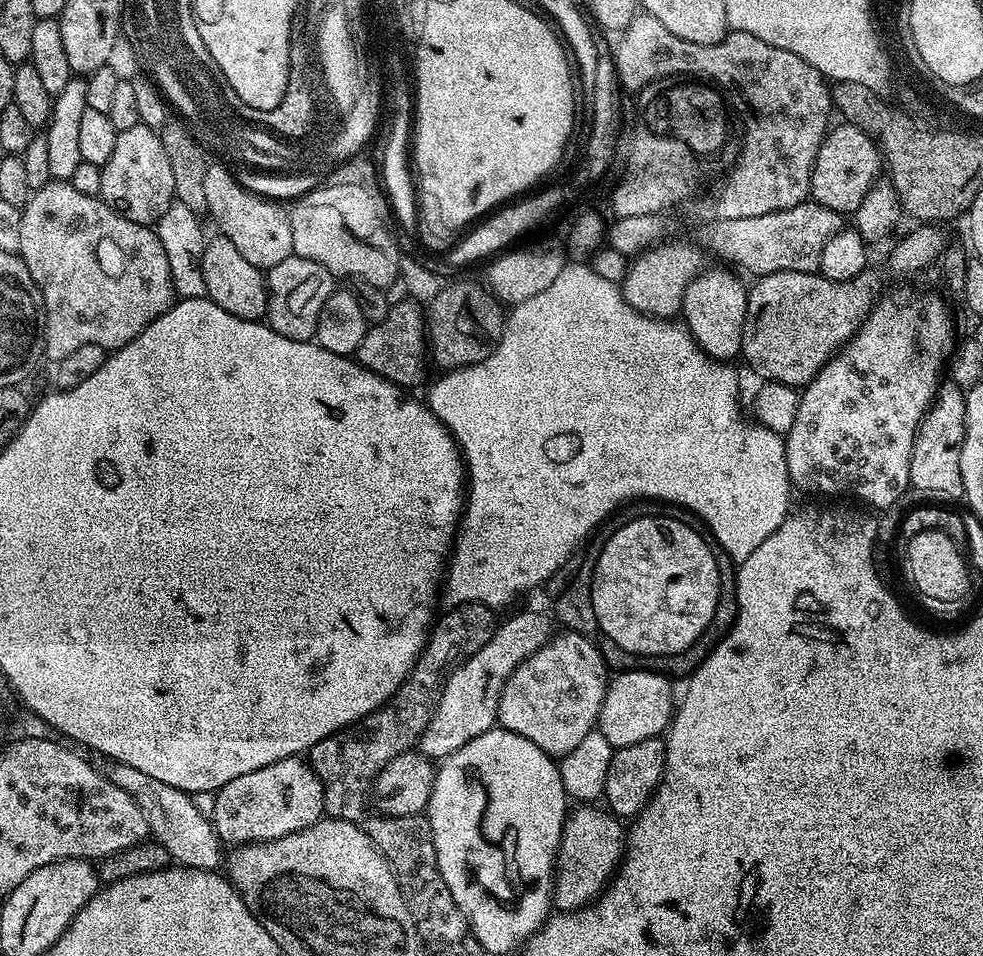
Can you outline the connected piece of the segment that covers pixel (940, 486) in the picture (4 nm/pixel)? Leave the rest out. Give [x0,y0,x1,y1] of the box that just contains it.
[910,383,966,502]

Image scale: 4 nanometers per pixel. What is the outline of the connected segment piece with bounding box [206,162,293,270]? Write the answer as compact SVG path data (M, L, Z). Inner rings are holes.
M220 162L209 163L206 170L207 215L217 224L219 235L230 238L238 254L250 262L250 266L267 270L278 266L286 257L293 255L290 218L280 209L275 199L257 194L251 187L243 188L232 177L233 169Z

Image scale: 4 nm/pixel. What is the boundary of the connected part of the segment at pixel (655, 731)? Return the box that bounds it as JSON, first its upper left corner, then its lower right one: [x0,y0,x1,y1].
[598,671,674,749]

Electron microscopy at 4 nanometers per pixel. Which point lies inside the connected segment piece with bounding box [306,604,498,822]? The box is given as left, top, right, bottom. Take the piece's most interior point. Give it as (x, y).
(346, 763)

